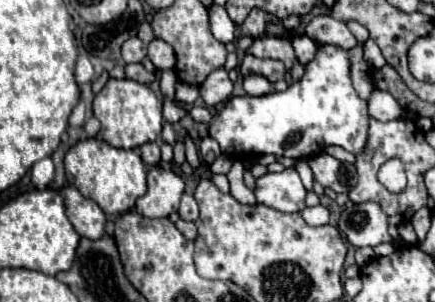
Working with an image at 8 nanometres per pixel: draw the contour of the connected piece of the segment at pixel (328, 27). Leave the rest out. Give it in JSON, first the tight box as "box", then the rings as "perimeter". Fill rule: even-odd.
{"box":[306,16,358,48],"perimeter":[[[316,16],[306,26],[306,36],[316,44],[332,44],[340,48],[354,48],[358,42],[348,30],[346,22],[340,22],[332,16]]]}

